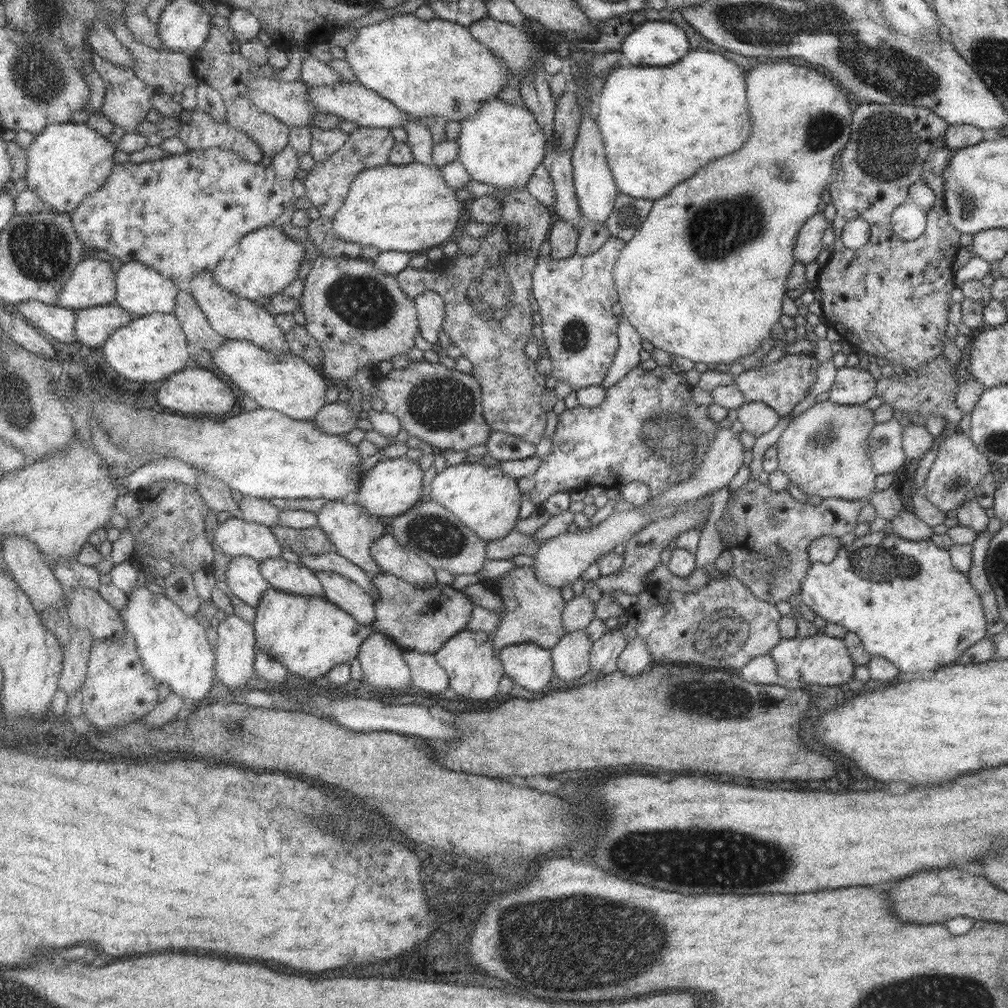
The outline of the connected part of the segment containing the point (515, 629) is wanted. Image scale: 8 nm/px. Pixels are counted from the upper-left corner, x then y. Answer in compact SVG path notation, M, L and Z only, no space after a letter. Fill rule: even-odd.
M527 565L515 567L511 572L491 579L503 604L505 615L497 615L497 629L491 634L496 650L515 643L535 643L546 650L553 648L564 635L561 623L561 613L565 600L561 598L560 590L542 583Z

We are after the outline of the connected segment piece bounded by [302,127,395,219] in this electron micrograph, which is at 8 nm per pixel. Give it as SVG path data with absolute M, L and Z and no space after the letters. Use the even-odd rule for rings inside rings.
M360 127L350 133L341 148L335 150L328 160L315 163L302 181L305 186L305 198L312 203L314 215L332 218L347 197L351 182L361 170L383 166L395 141L387 128Z

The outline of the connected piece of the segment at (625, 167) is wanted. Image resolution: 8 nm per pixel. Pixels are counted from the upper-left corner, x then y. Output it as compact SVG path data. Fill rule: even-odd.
M701 48L691 50L691 52L687 51L675 64L669 66L613 66L613 71L608 74L599 92L595 124L597 124L597 130L599 130L601 142L603 142L603 154L606 156L607 167L610 168L609 172L613 176L617 192L625 194L625 196L631 196L631 198L645 198L653 202L666 196L671 188L677 186L679 182L691 178L701 166L709 164L711 160L717 160L717 158L723 158L723 156L735 152L747 140L747 136L751 134L751 120L749 120L749 114L747 114L747 104L745 104L745 72L747 70L743 70L735 62L727 60L725 56L713 54L713 50L709 52L709 50L701 50Z

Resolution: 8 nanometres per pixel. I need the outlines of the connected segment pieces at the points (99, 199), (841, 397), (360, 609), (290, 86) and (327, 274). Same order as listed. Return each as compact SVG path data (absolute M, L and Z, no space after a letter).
M218 147L206 150L189 150L185 152L185 154L171 155L171 157L167 157L167 159L141 164L127 161L126 163L115 165L114 174L111 174L107 183L101 190L97 190L97 192L85 198L82 205L72 213L72 219L88 251L106 251L112 258L116 257L123 264L138 261L147 266L155 267L155 270L176 281L181 278L189 280L201 269L209 269L211 271L218 265L219 260L226 255L226 251L231 249L231 246L238 245L242 236L253 232L255 229L271 225L273 220L275 220L287 206L292 204L291 180L277 178L273 171L270 166L266 167L261 163L247 162L247 160L243 160L241 156L236 155L235 152L222 150Z
M843 365L836 369L827 400L836 405L863 405L875 395L875 387L876 380L869 371L861 369L859 365Z
M318 570L314 575L321 583L324 599L343 610L358 624L371 626L374 616L374 600L361 587L336 572Z
M256 78L247 86L247 96L261 112L271 114L287 127L309 127L317 107L308 97L308 84L301 80L284 81Z
M317 256L306 275L299 301L299 310L306 320L303 328L318 342L322 352L320 371L326 378L351 383L360 368L372 371L383 360L391 360L397 354L407 354L409 348L413 348L415 334L420 332L414 302L399 288L395 277L382 273L372 261L361 257Z

